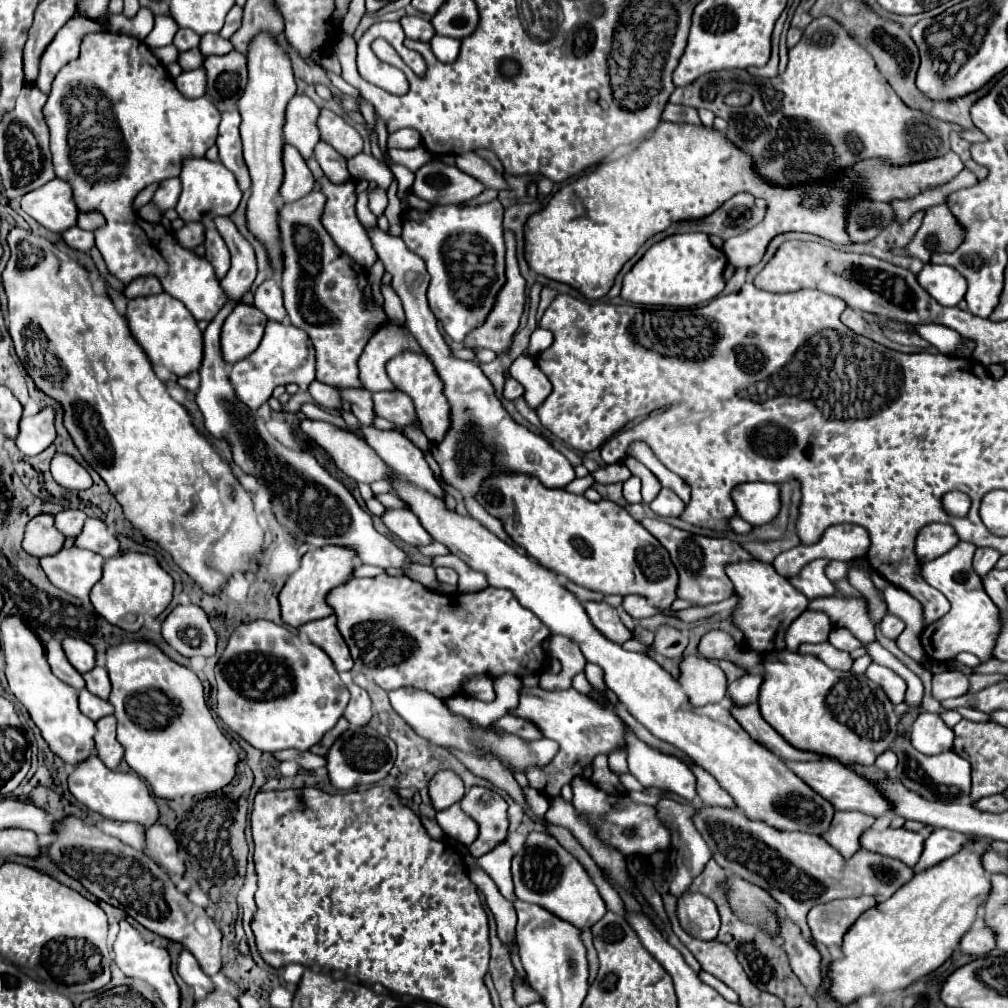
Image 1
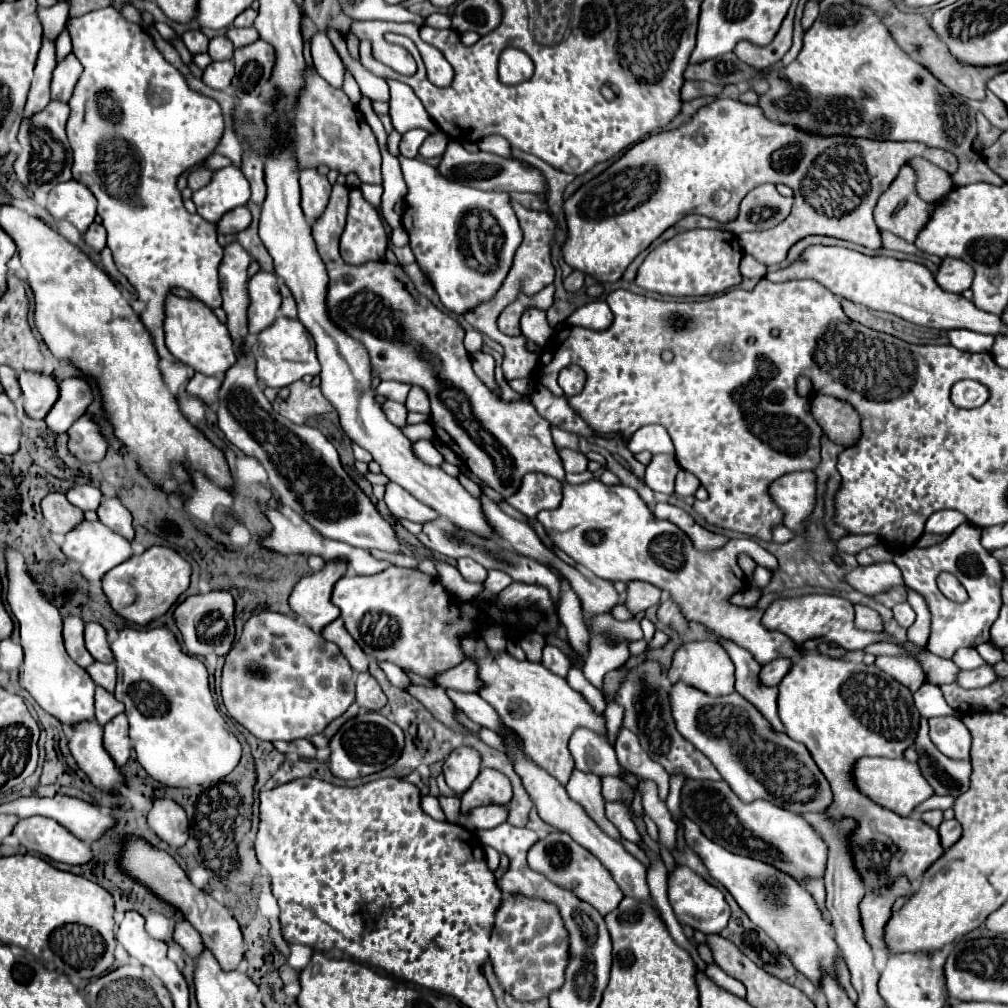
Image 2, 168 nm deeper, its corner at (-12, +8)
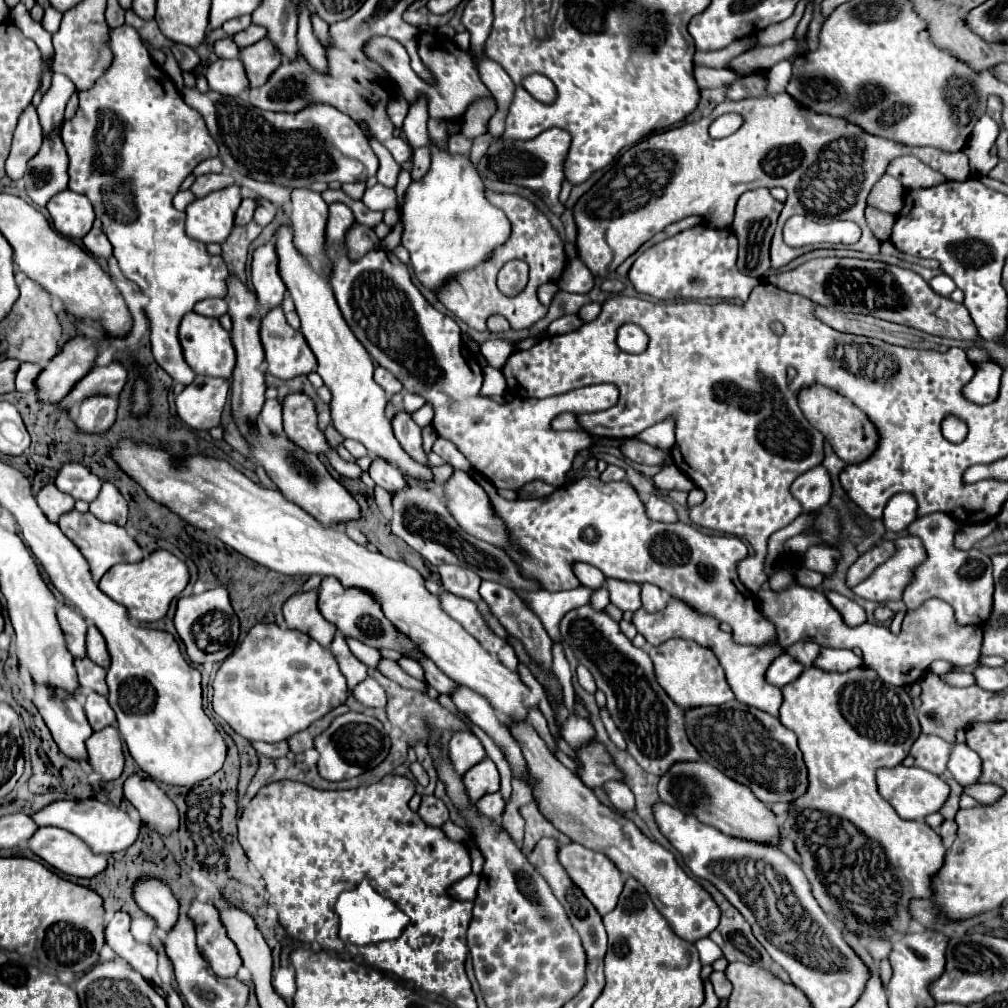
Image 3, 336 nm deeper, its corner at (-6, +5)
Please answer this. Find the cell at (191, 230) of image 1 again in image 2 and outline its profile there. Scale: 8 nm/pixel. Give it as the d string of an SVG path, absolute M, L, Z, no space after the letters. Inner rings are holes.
M239 206L235 210L231 210L229 214L225 214L225 218L221 218L221 222L217 222L217 232L219 234L237 234L241 230L245 230L251 224L251 212L247 206Z

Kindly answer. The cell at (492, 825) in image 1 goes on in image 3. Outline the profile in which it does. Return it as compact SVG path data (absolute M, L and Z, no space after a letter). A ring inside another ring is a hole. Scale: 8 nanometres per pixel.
M483 759L463 775L467 799L477 803L483 795L499 791L499 771L491 759Z

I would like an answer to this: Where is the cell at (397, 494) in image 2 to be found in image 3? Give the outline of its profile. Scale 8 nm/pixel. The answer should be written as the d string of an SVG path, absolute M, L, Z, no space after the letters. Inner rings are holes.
M373 459L373 465L369 467L369 475L379 487L387 489L391 495L397 493L399 489L407 487L405 477L395 467L391 467L387 461L383 461L383 459Z

